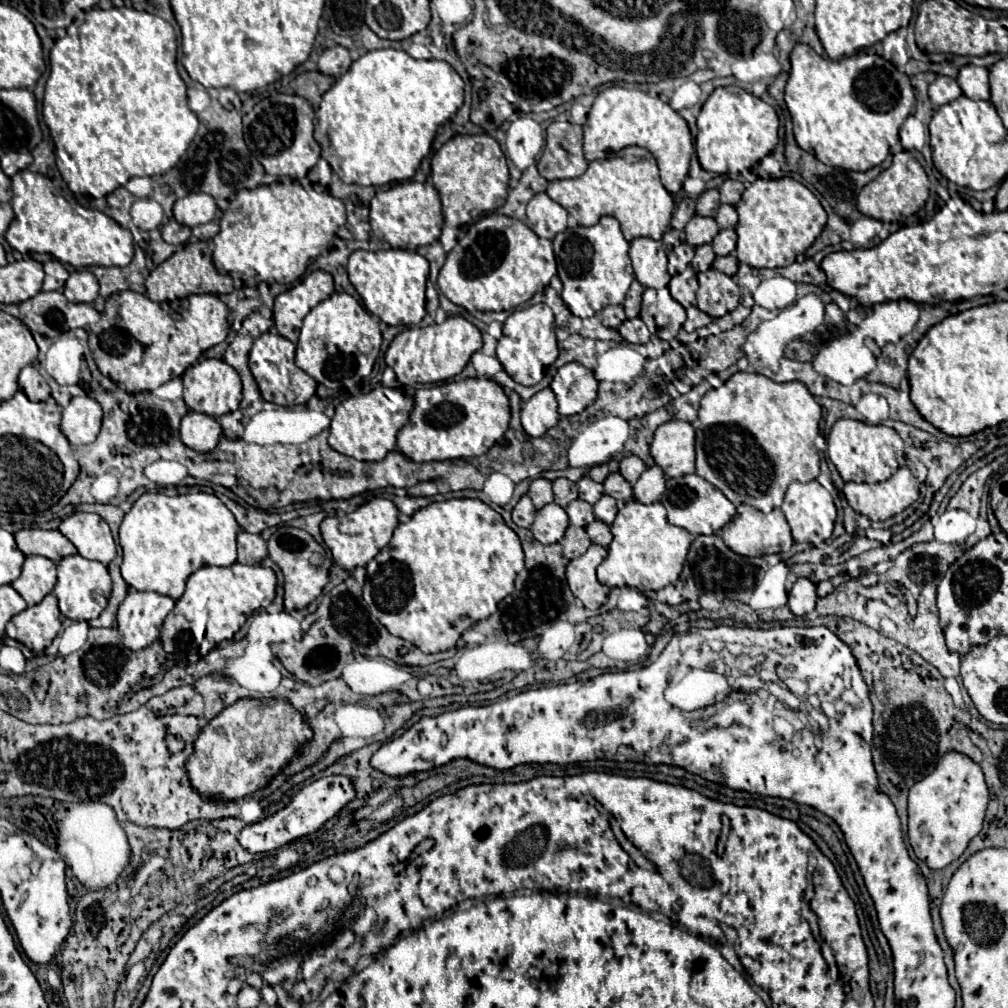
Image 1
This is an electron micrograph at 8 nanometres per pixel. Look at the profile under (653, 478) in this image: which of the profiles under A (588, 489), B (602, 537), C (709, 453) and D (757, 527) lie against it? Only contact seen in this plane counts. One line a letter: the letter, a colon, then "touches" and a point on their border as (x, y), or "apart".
A: apart
B: apart
C: apart
D: apart

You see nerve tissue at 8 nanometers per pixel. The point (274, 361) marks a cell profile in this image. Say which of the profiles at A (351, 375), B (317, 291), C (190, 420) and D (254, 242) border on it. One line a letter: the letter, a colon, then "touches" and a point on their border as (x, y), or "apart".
A: touches (301, 368)
B: touches (285, 337)
C: apart
D: apart

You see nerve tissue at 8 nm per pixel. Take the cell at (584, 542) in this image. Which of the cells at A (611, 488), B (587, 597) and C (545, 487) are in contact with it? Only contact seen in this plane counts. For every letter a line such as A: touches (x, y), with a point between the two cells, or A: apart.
A: apart
B: touches (582, 553)
C: apart

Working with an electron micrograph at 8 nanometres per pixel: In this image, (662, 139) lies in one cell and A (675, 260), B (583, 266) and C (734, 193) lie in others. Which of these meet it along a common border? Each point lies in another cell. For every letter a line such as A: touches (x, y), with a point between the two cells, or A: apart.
A: apart
B: apart
C: apart

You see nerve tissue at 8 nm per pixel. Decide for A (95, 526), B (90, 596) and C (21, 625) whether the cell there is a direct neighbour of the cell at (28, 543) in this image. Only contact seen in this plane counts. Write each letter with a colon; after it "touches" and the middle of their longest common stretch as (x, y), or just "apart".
A: touches (68, 539)
B: touches (66, 555)
C: apart

